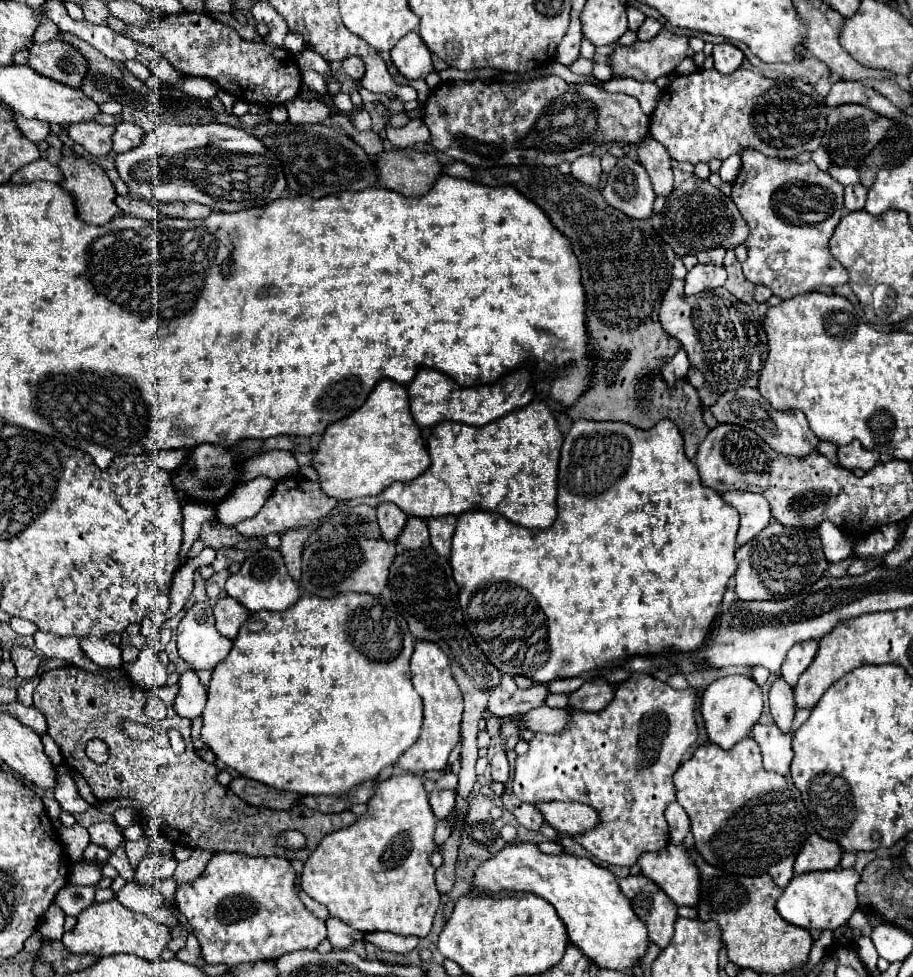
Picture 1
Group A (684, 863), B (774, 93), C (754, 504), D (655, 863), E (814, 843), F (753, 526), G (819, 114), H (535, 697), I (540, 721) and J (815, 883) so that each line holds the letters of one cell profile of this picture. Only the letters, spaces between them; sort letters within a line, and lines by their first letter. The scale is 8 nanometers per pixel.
A D
B G
C F
E
H
I
J

